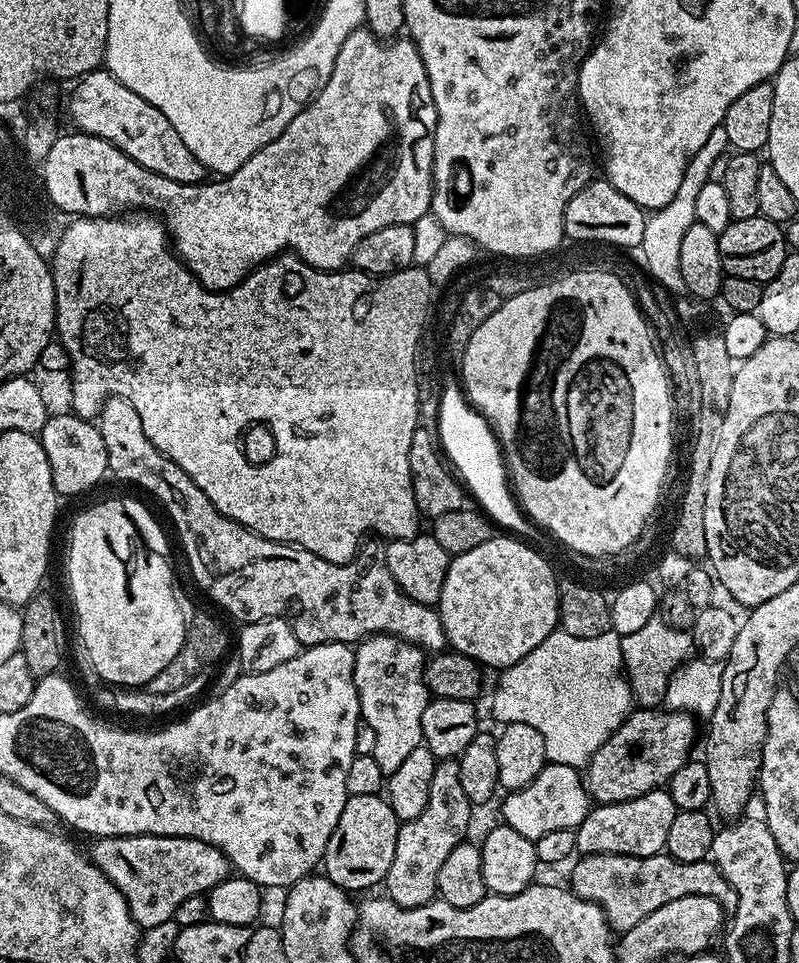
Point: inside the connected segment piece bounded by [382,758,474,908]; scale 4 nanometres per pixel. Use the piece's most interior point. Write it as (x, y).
(424, 843)

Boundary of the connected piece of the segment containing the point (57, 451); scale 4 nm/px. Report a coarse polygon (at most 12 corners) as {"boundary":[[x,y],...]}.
{"boundary":[[49,415],[38,433],[57,497],[109,475],[92,420]]}

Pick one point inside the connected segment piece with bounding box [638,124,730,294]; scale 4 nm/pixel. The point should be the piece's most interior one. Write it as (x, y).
(664, 227)

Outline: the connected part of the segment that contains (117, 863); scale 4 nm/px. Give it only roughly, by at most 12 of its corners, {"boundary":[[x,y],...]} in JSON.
{"boundary":[[102,836],[92,864],[141,929],[234,872],[189,836]]}

